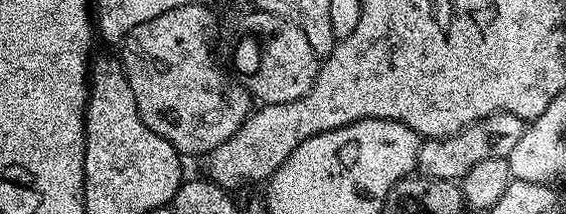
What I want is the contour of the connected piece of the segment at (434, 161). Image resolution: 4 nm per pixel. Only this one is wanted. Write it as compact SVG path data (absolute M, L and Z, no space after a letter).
M495 112L492 116L465 126L452 136L424 139L419 146L418 175L429 180L462 181L463 176L477 166L477 162L485 162L485 158L507 157L513 146L517 146L524 127L524 120L511 112Z

